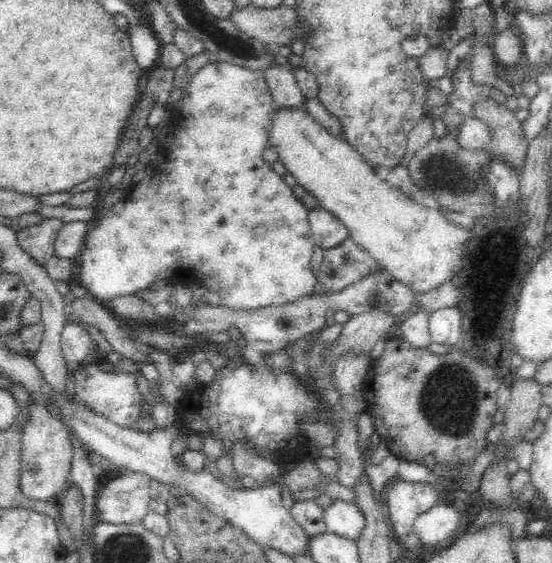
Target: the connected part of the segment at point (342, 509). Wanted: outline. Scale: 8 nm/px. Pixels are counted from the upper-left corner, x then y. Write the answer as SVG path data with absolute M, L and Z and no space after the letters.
M338 499L323 508L323 521L327 532L356 541L365 528L365 515L353 503Z

